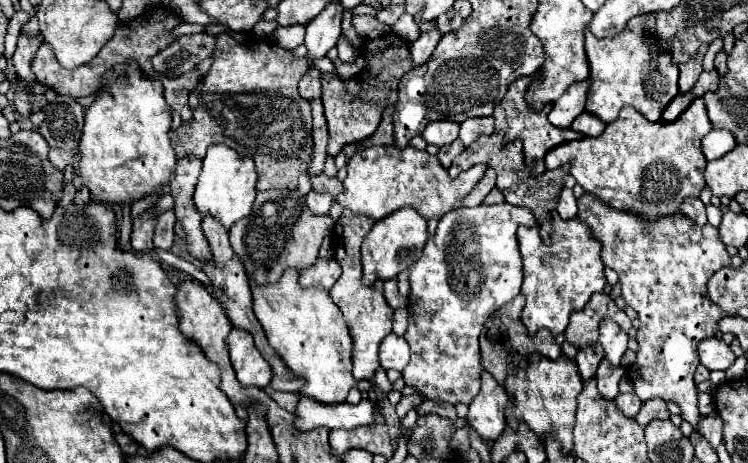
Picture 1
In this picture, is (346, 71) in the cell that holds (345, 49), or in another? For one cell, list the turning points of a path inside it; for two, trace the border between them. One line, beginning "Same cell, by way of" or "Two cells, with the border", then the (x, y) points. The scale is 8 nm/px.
Two cells, with the border (338, 58), (342, 62), (352, 63), (357, 58), (357, 56)

